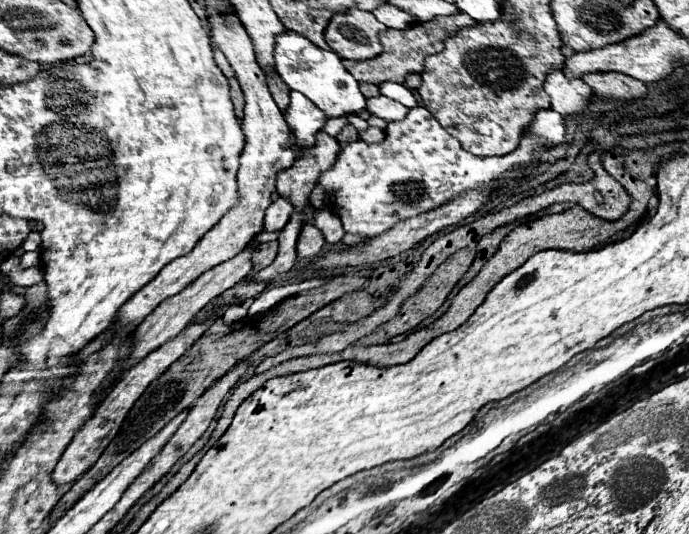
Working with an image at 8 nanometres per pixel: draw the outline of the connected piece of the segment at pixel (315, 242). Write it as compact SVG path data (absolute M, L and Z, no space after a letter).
M306 224L300 232L300 238L298 238L298 256L302 258L312 258L320 252L320 248L324 246L324 236L322 232L314 226L314 224Z

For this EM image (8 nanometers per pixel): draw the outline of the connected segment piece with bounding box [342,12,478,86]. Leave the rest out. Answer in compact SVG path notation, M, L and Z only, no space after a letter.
M464 12L452 14L452 16L440 16L434 18L430 22L416 22L406 30L384 30L380 34L380 42L384 46L384 52L372 60L360 60L360 62L352 62L352 60L342 60L344 68L358 80L358 82L370 82L370 84L382 84L382 82L398 82L404 84L404 78L408 74L422 74L424 70L424 58L428 54L436 54L442 52L444 48L444 40L450 38L452 34L456 34L460 28L466 26L476 26L478 22L474 18L470 18Z

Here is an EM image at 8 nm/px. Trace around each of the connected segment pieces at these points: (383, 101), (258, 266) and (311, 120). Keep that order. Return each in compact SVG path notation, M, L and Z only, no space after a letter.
M376 96L368 98L368 112L378 118L384 118L386 122L392 122L392 120L402 120L408 114L408 108L386 96Z
M268 242L268 244L262 244L260 248L256 248L252 252L252 264L254 264L254 272L270 266L274 262L278 254L278 244L276 242Z
M290 92L290 106L284 114L296 136L296 148L312 148L316 144L316 134L326 124L326 114L318 106L314 106L304 94Z

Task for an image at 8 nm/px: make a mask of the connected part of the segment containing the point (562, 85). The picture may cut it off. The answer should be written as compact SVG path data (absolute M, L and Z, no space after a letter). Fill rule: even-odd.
M552 70L544 84L546 94L552 98L552 110L558 114L582 114L592 102L592 90L582 80L570 80L562 70Z

